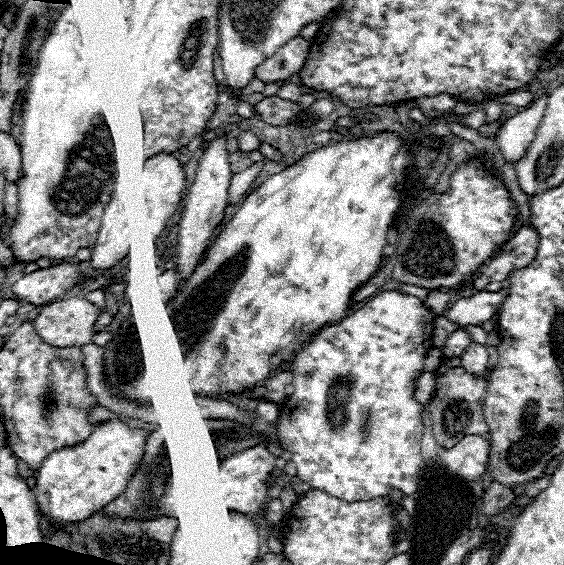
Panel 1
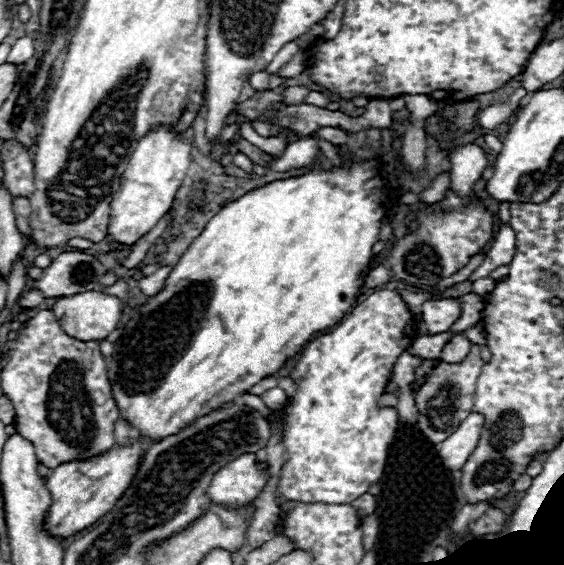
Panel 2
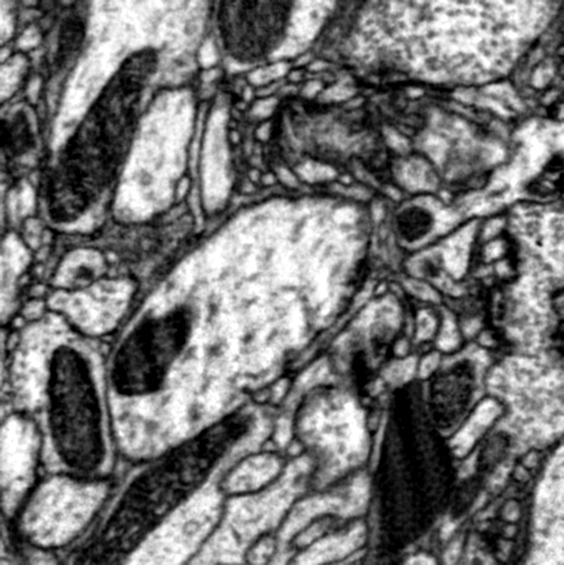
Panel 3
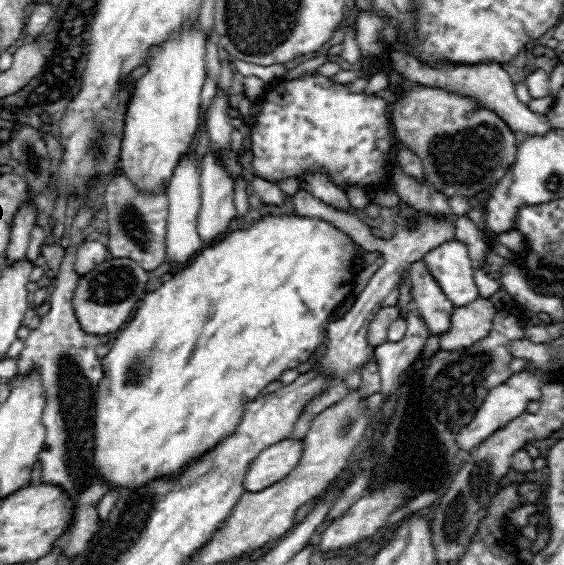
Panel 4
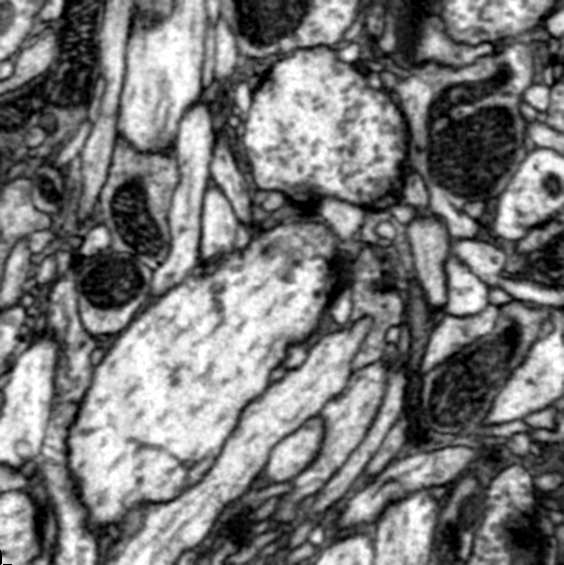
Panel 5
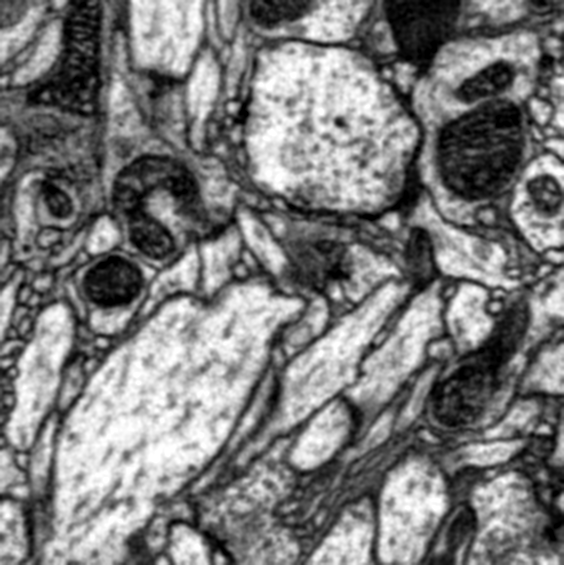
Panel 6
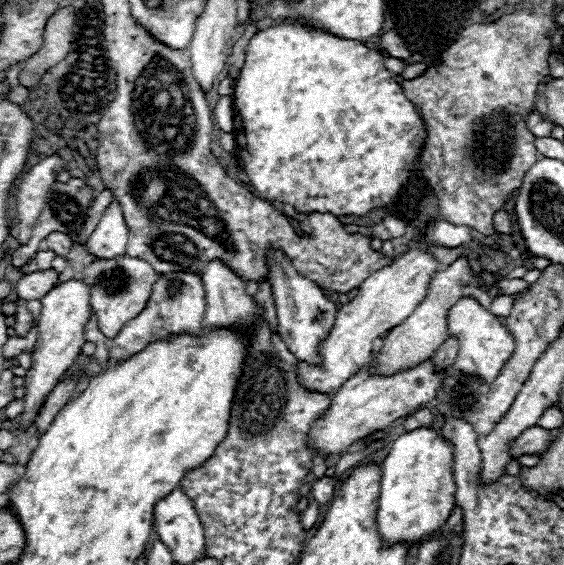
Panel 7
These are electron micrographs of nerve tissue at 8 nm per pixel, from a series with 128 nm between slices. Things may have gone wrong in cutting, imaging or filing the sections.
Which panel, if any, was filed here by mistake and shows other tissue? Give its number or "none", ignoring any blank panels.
none

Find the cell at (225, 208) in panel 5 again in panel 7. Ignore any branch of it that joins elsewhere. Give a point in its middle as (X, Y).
(246, 494)

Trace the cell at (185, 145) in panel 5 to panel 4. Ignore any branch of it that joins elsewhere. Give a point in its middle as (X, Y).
(184, 196)

